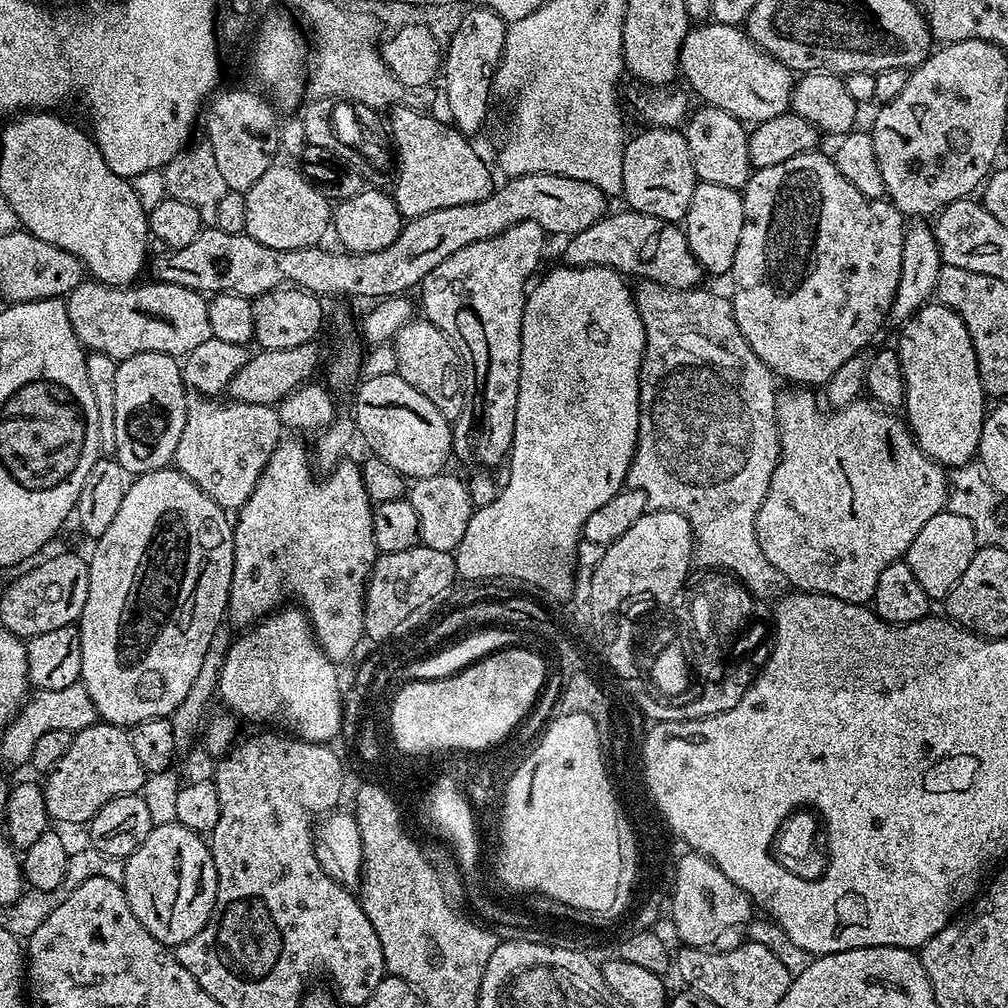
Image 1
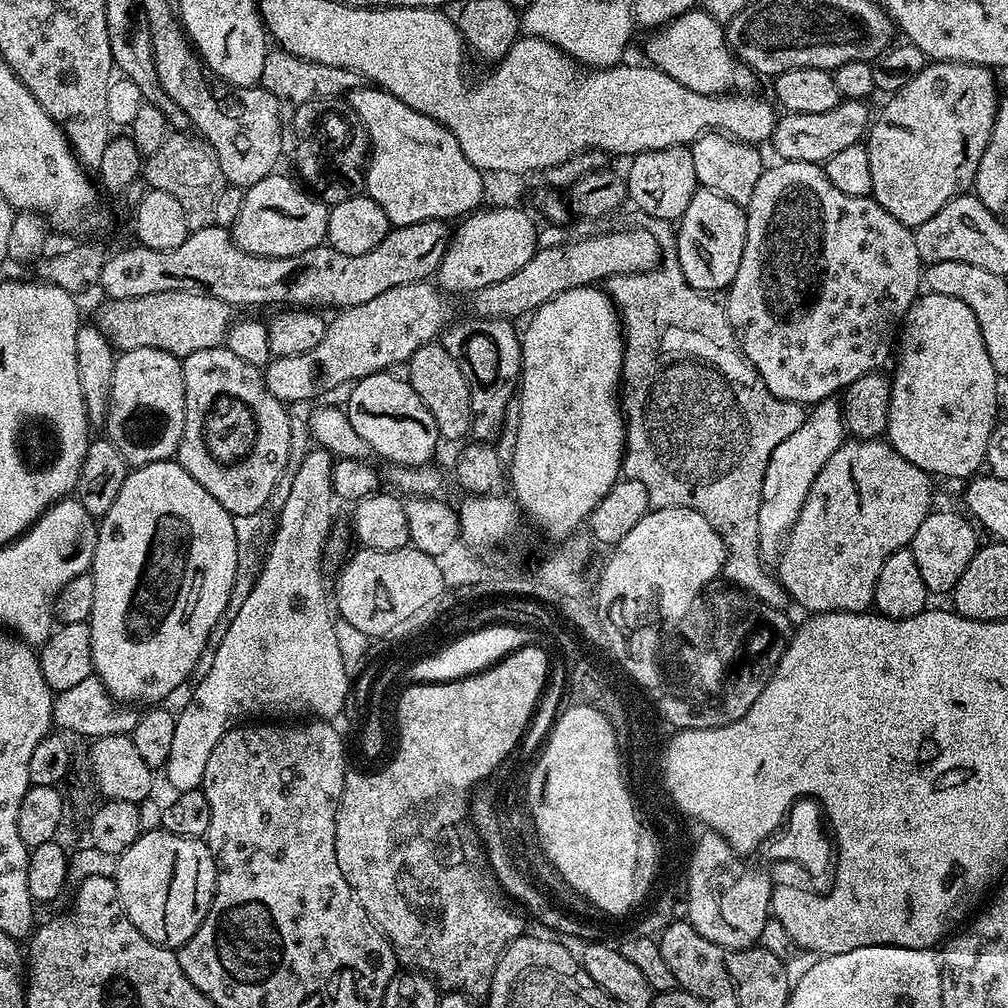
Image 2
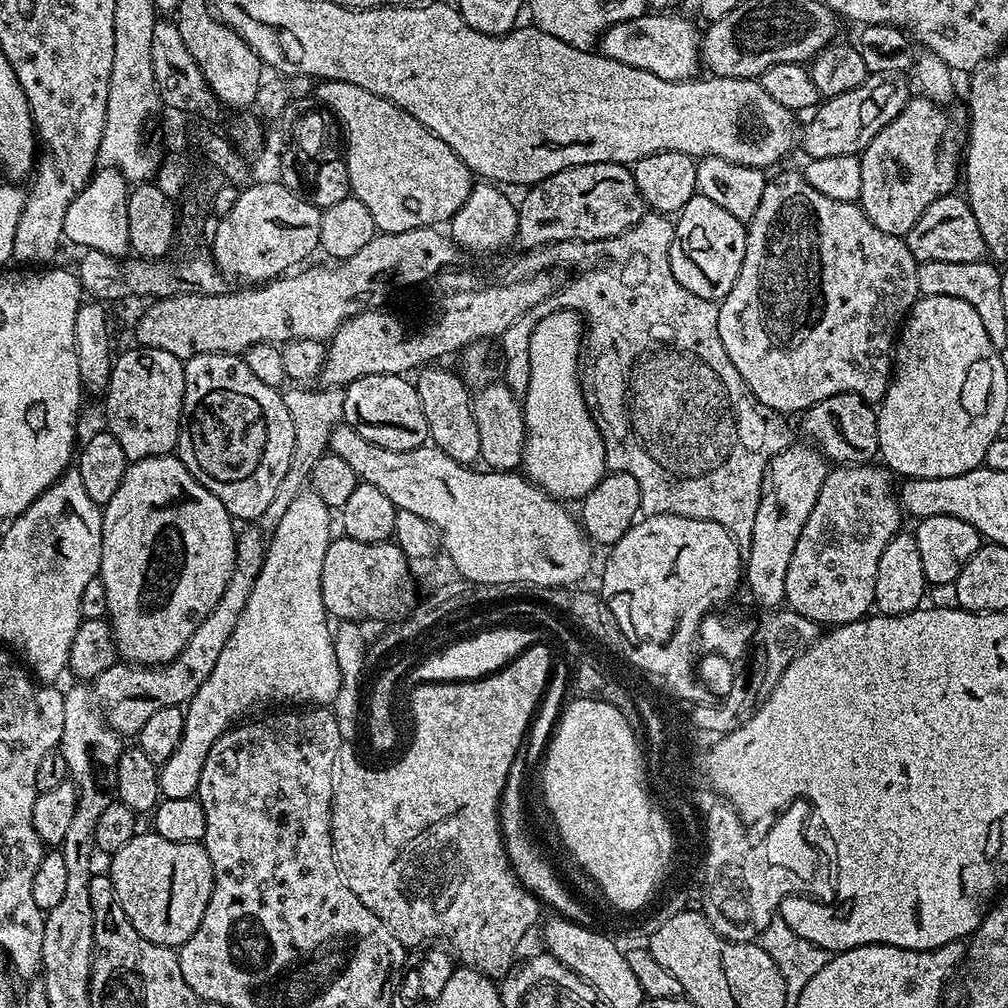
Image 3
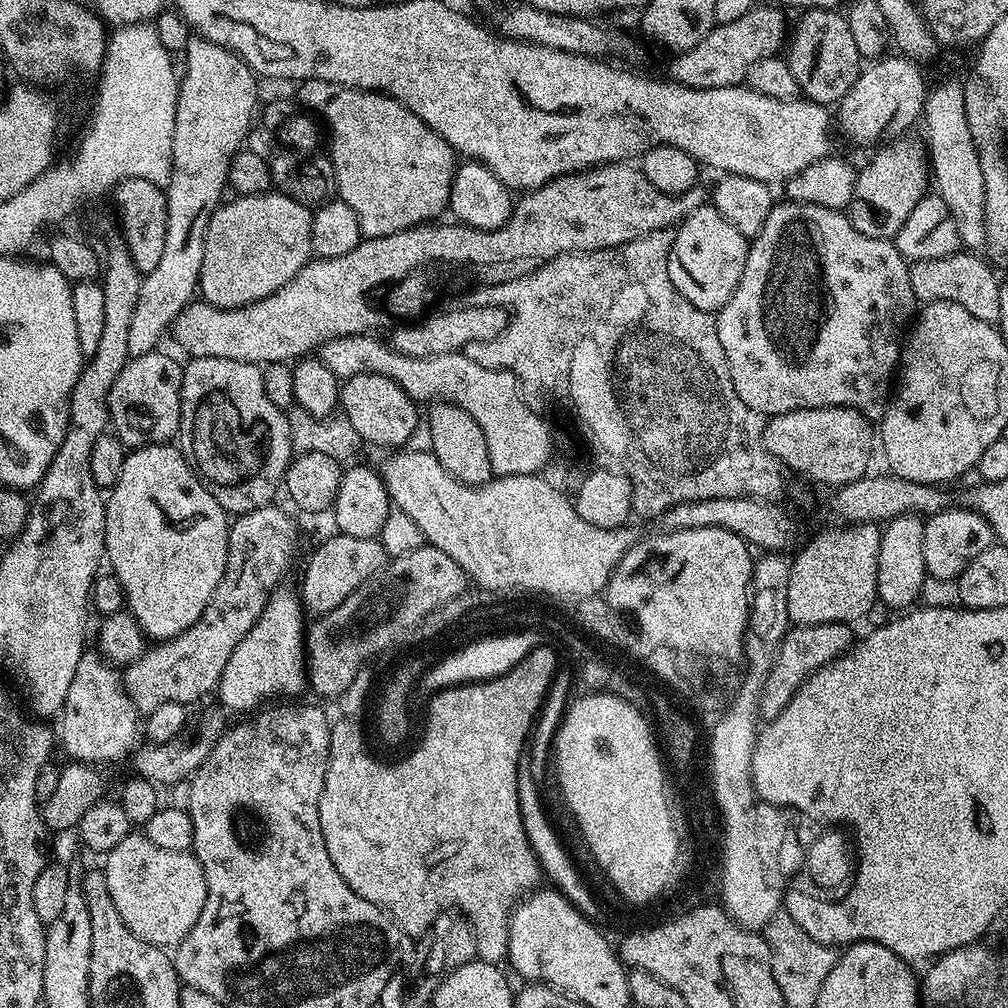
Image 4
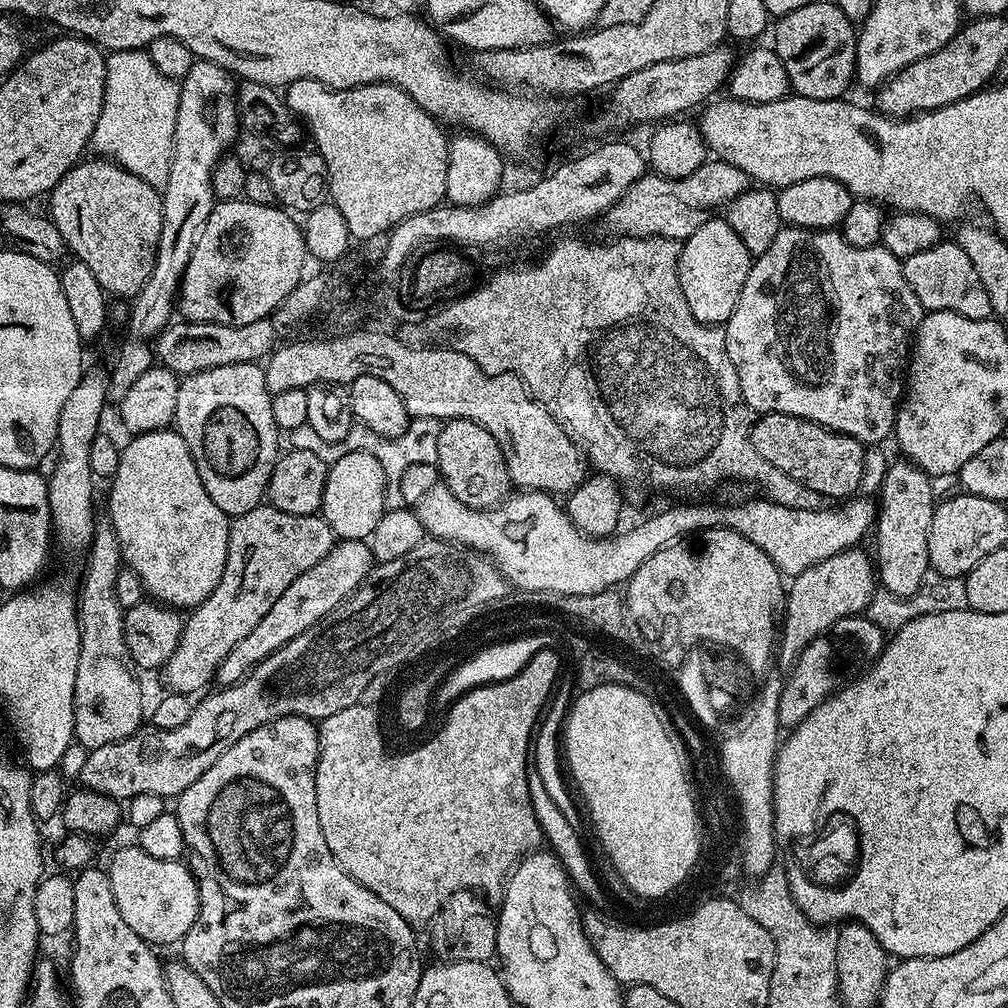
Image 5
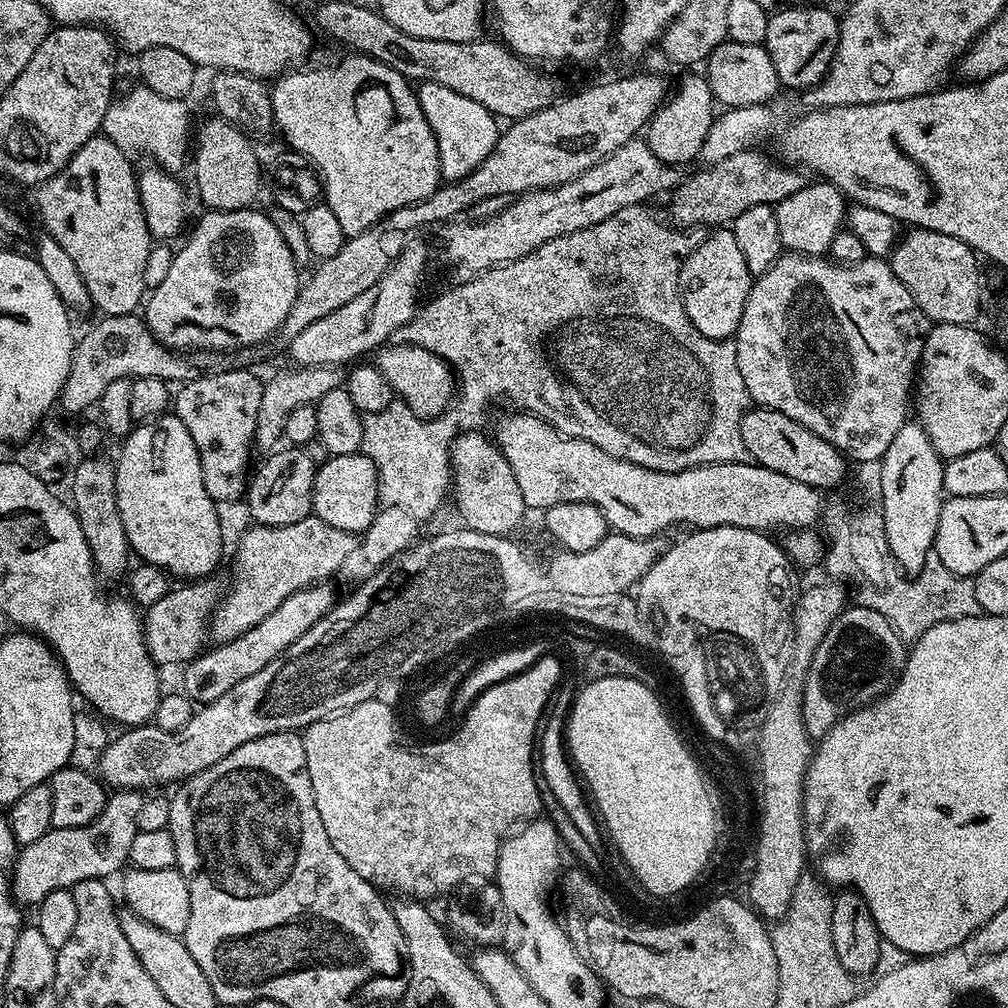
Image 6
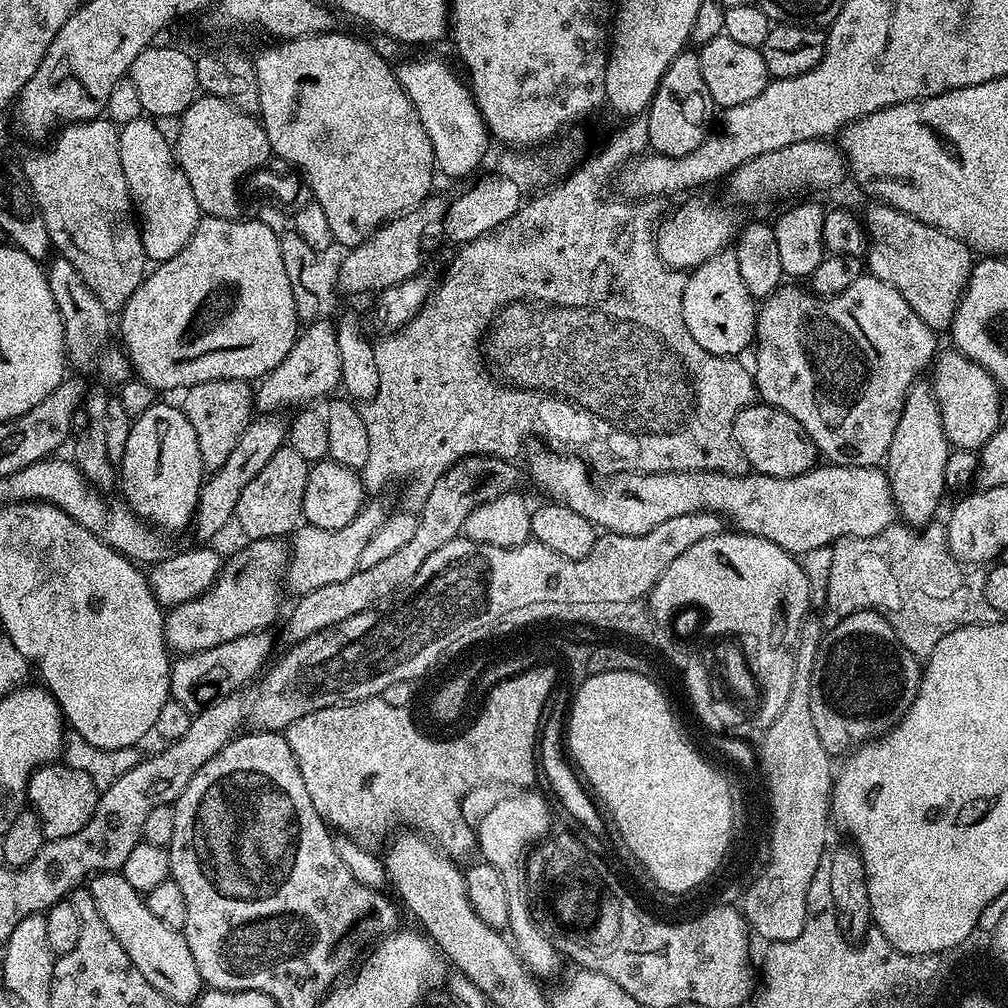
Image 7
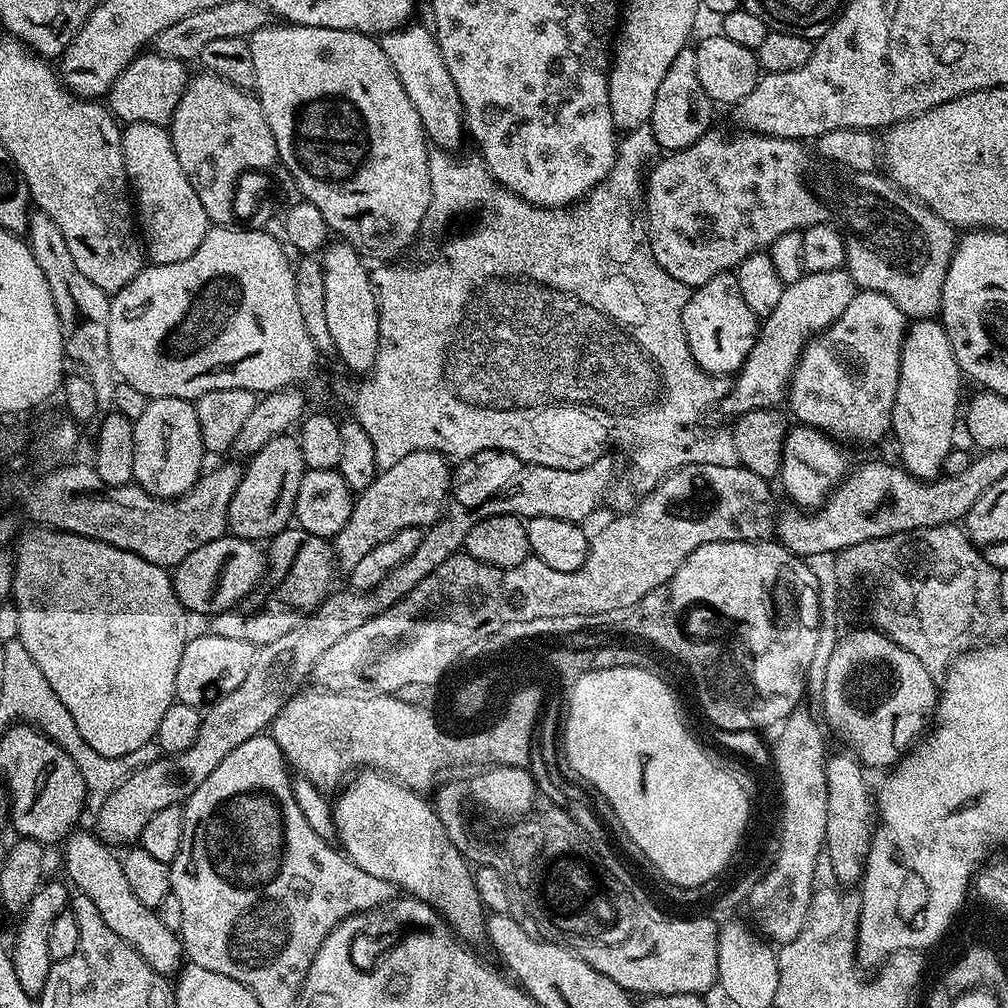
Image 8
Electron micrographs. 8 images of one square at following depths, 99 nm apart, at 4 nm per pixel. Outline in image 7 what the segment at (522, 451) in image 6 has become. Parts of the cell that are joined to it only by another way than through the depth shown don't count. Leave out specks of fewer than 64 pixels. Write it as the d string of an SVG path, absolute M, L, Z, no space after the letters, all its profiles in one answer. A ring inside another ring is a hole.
M540 448L537 452L532 452L528 456L528 472L532 475L532 480L545 492L549 501L564 504L570 510L574 510L578 514L582 514L582 518L586 518L597 529L603 530L605 533L617 532L623 536L641 536L650 530L654 530L654 526L662 526L662 522L670 522L670 518L678 518L682 514L694 514L695 512L715 512L717 516L725 521L733 520L735 527L739 531L750 536L761 536L770 542L774 542L778 546L782 546L782 550L793 554L801 554L800 552L816 552L819 548L827 549L829 546L841 540L843 536L877 536L882 534L882 530L893 527L894 521L897 519L898 511L896 508L896 499L892 496L892 487L888 481L887 471L883 467L877 466L867 468L866 466L838 466L837 464L825 463L823 466L817 466L811 472L795 476L794 478L774 478L773 476L761 476L759 474L749 474L747 476L731 476L725 472L621 472L613 475L613 480L608 480L604 485L595 484L592 476L588 473L588 468L576 456L563 456L563 451L552 450L556 452L547 452L546 449Z

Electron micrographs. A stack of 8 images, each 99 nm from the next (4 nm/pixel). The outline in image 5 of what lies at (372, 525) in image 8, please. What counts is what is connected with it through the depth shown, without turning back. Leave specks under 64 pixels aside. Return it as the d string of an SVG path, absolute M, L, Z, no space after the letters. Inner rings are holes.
M261 503L259 508L250 510L246 514L235 517L231 521L228 530L228 553L226 554L226 566L222 570L222 578L218 578L218 586L197 608L187 613L184 621L184 630L174 654L168 659L162 669L164 680L171 691L185 694L196 694L199 688L207 689L216 679L218 666L222 666L222 660L282 598L286 586L298 578L298 574L306 574L310 566L322 562L326 554L338 542L338 538L332 533L332 527L324 521L323 515L303 516L302 514L286 514L282 510L273 508L271 504Z

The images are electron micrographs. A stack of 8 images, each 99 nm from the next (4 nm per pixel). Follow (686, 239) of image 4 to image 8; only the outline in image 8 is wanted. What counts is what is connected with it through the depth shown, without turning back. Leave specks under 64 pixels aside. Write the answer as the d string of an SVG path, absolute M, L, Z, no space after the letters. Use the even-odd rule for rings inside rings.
M720 272L714 278L710 278L710 282L691 289L682 314L682 322L694 362L711 376L727 377L728 372L739 373L754 346L758 331L758 317L750 310L750 306L746 306L746 298L742 298L742 290L738 290L738 278L732 272Z

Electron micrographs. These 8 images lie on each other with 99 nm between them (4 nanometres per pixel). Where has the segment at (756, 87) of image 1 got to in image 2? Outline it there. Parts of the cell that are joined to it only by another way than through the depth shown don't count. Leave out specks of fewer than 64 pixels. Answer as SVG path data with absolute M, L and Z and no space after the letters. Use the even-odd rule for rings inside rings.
M693 10L674 18L663 28L657 28L644 44L647 63L666 73L674 82L682 82L690 90L707 96L748 94L753 91L757 77L752 69L732 53L728 46L726 28L708 12Z

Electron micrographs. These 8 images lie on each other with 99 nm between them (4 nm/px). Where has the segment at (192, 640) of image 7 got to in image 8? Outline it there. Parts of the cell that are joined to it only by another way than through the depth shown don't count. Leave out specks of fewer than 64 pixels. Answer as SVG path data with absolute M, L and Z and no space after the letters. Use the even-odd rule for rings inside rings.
M299 526L283 528L266 544L266 576L267 579L269 576L276 580L272 588L265 592L257 591L243 601L242 607L217 612L210 620L211 635L238 638L254 646L275 642L298 622L302 622L302 618L312 615L312 611L329 595L333 587L332 568L334 569L334 548L325 537L310 534Z

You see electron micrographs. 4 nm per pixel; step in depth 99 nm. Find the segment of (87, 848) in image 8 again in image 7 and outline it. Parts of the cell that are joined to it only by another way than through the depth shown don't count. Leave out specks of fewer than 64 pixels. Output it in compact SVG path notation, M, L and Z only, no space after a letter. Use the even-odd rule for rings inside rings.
M98 872L91 877L87 887L94 898L94 906L98 906L98 914L102 914L102 922L110 926L110 934L118 938L118 946L126 950L126 958L138 966L138 974L142 974L142 978L146 978L146 982L173 1005L195 1005L206 985L202 974L198 974L198 966L194 966L194 954L190 954L183 931L166 926L162 918L150 914L147 899L134 890L120 872Z

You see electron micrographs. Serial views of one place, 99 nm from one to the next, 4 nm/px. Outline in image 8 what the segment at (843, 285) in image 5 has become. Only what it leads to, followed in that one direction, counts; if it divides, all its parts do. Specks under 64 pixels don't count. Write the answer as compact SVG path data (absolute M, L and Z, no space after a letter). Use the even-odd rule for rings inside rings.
M857 291L856 296L850 302L850 306L846 306L846 310L842 310L842 314L832 323L829 328L812 337L807 344L804 345L804 352L800 355L800 360L796 363L796 369L792 375L792 381L788 383L788 394L786 397L787 407L792 407L792 412L797 416L801 425L816 428L825 436L832 437L837 442L848 444L876 444L885 435L889 435L892 426L892 411L894 410L894 398L898 394L898 374L900 373L900 355L904 349L904 334L910 327L909 317L904 315L902 310L898 310L898 306L894 306L894 302L890 302L890 298L886 298L886 294L878 294L877 292Z

